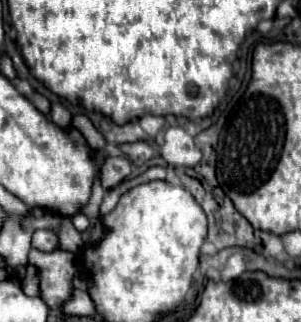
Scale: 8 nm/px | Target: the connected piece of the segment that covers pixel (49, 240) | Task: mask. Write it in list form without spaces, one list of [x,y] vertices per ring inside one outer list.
[[[41,229],[41,231],[35,231],[33,233],[33,247],[37,247],[39,251],[47,251],[47,253],[51,253],[51,251],[57,251],[59,249],[59,239],[57,239],[57,233],[53,233],[53,231],[45,231],[45,229]]]

